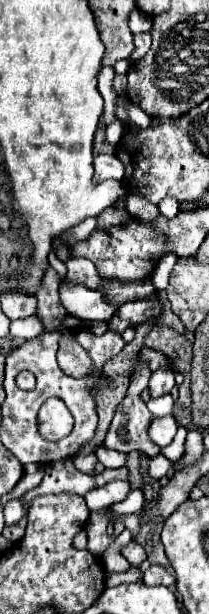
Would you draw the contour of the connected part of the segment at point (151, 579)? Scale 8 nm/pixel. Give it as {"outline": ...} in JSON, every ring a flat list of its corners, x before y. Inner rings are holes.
{"outline":[[150,566,150,570,146,570,146,574,144,574,146,586,170,586,172,582,174,582,174,578,162,566]]}

